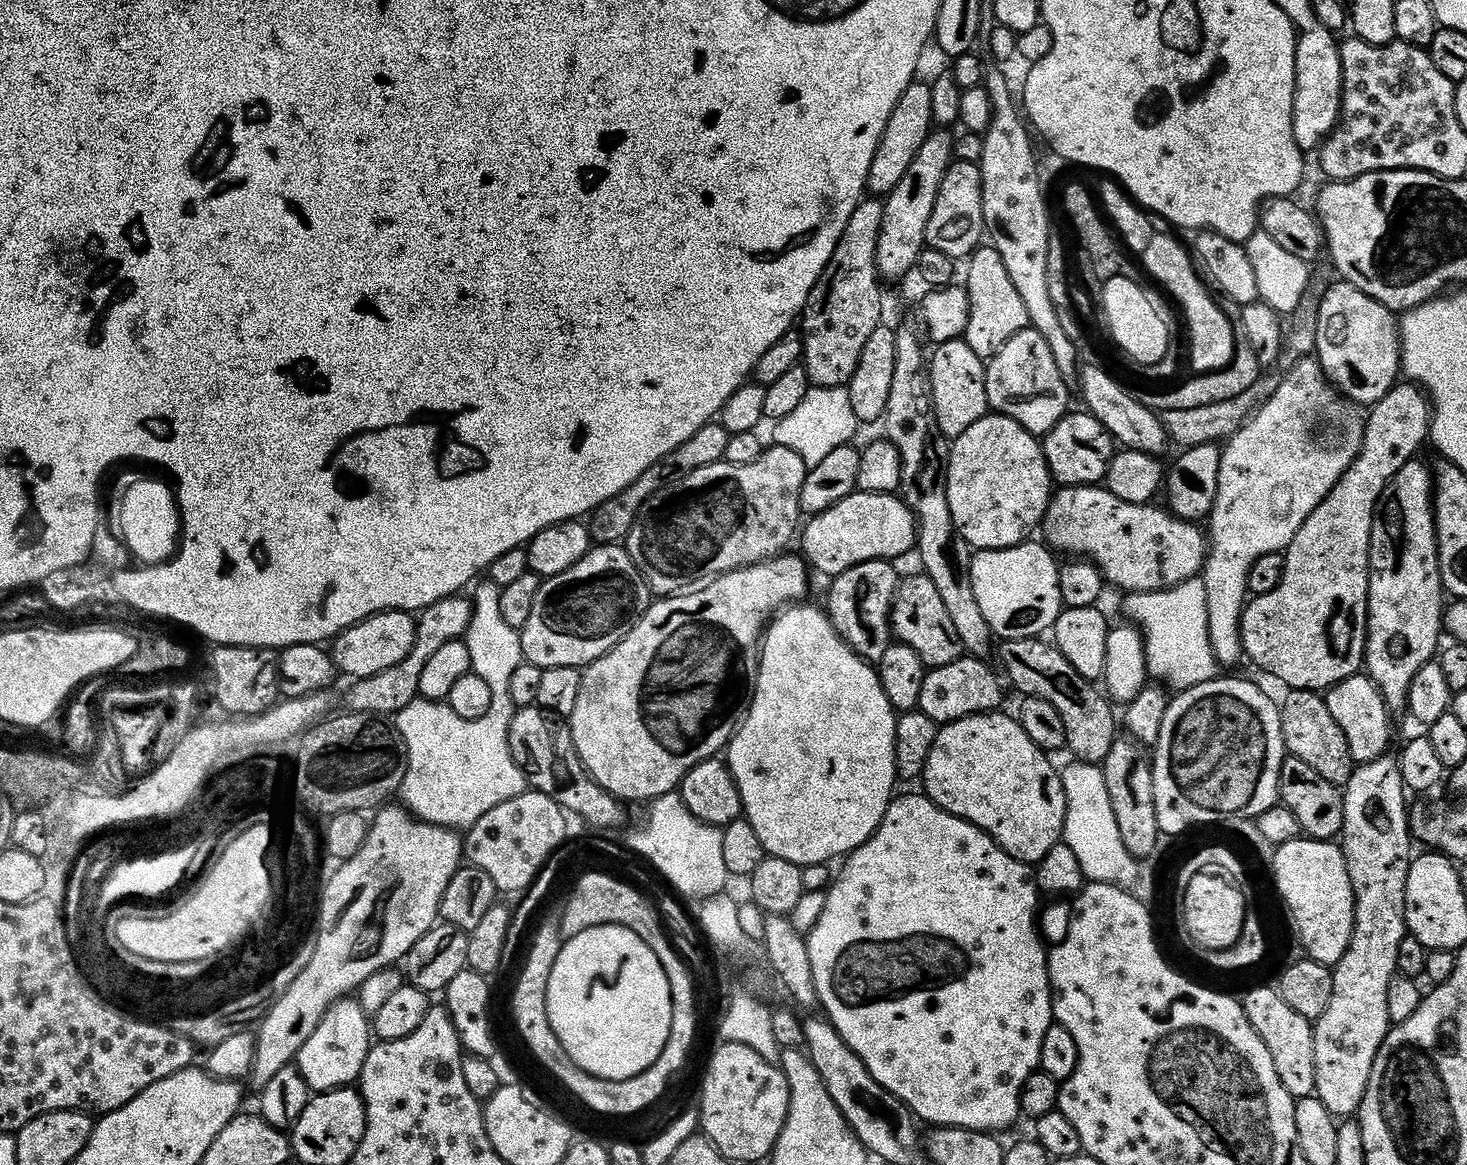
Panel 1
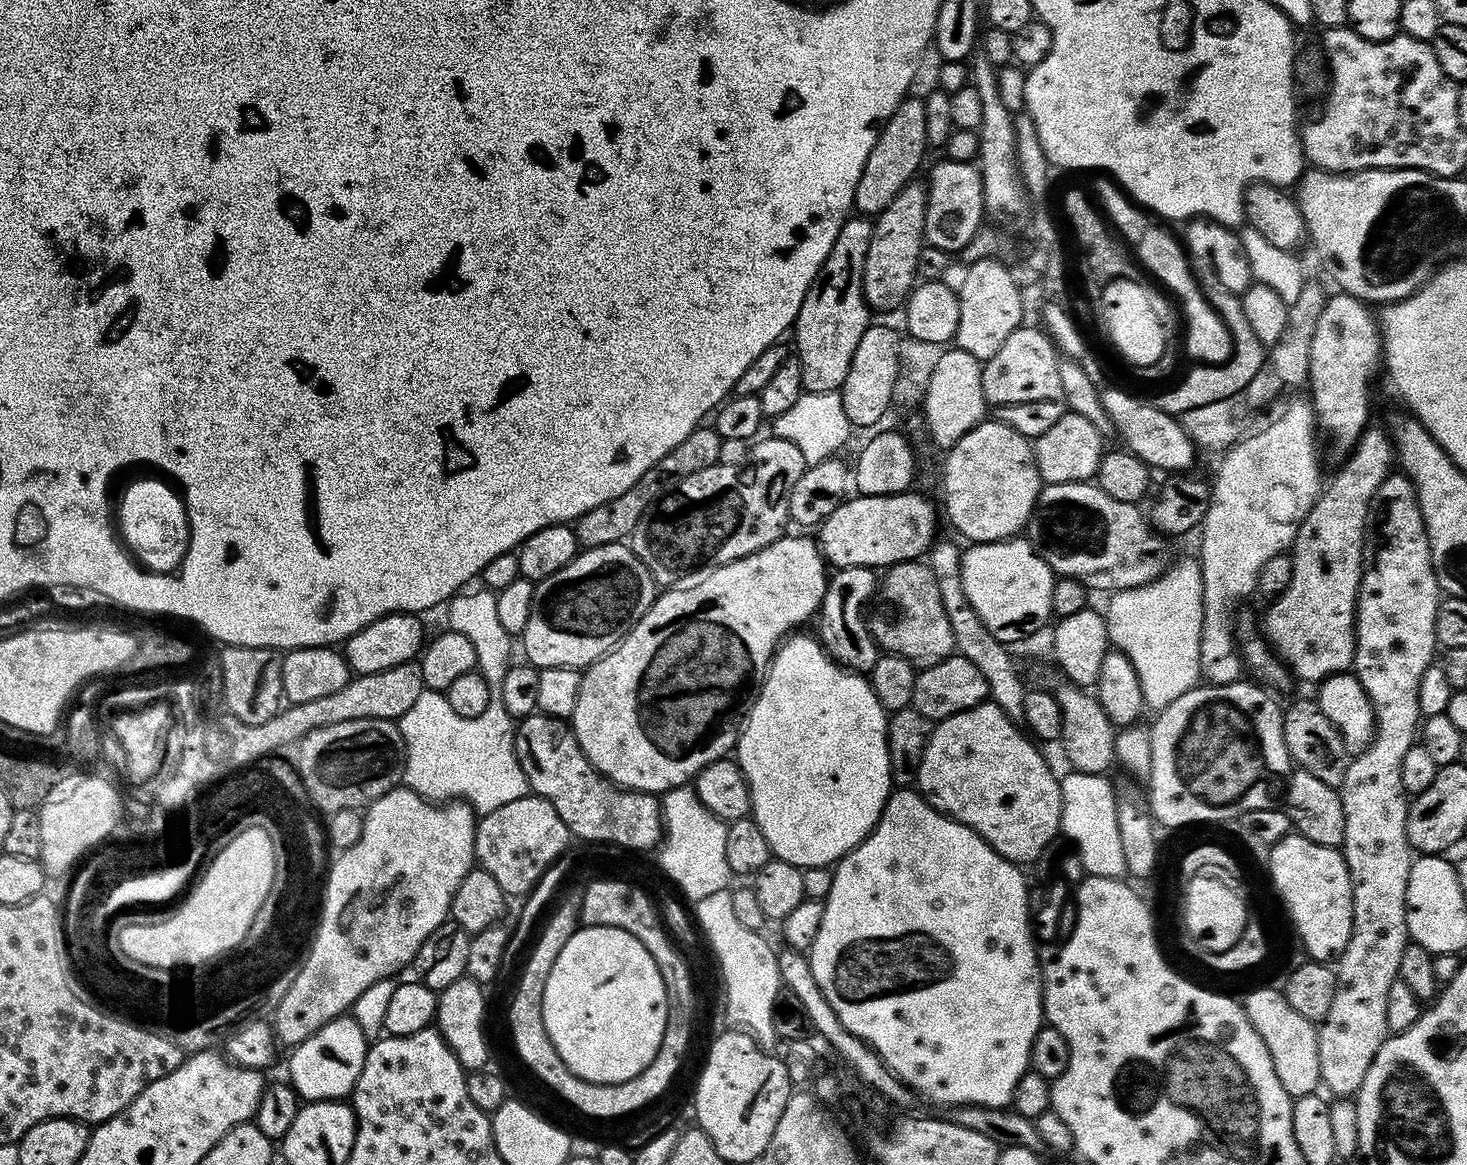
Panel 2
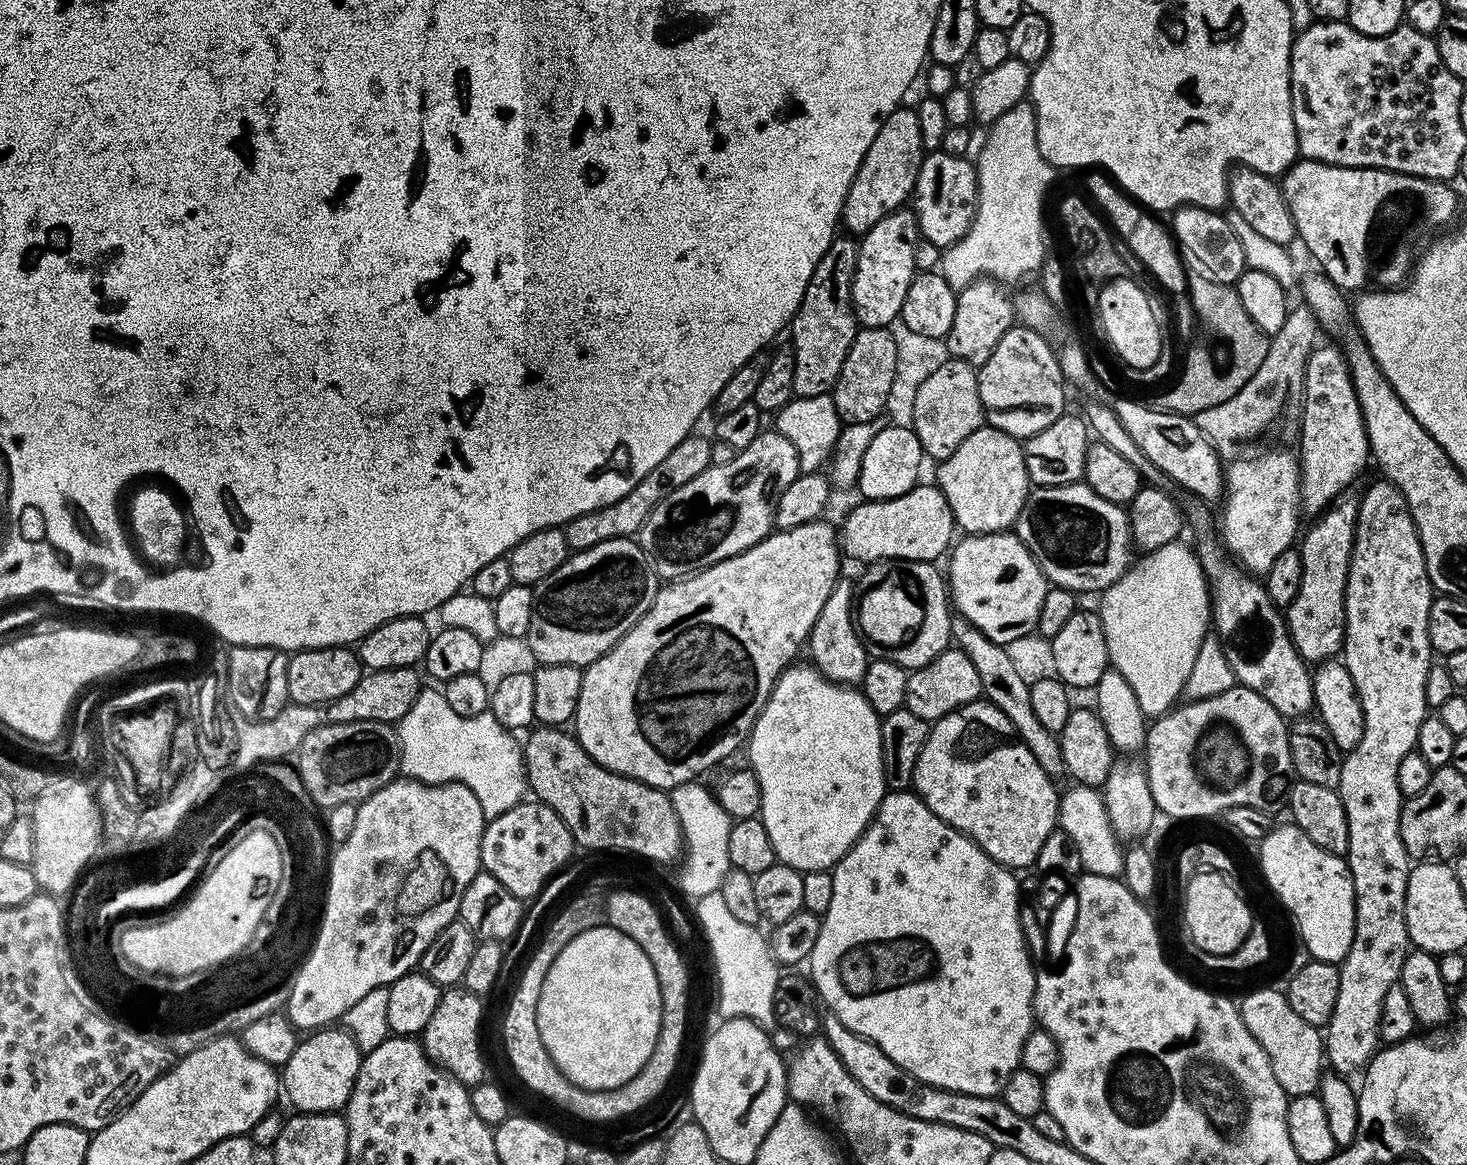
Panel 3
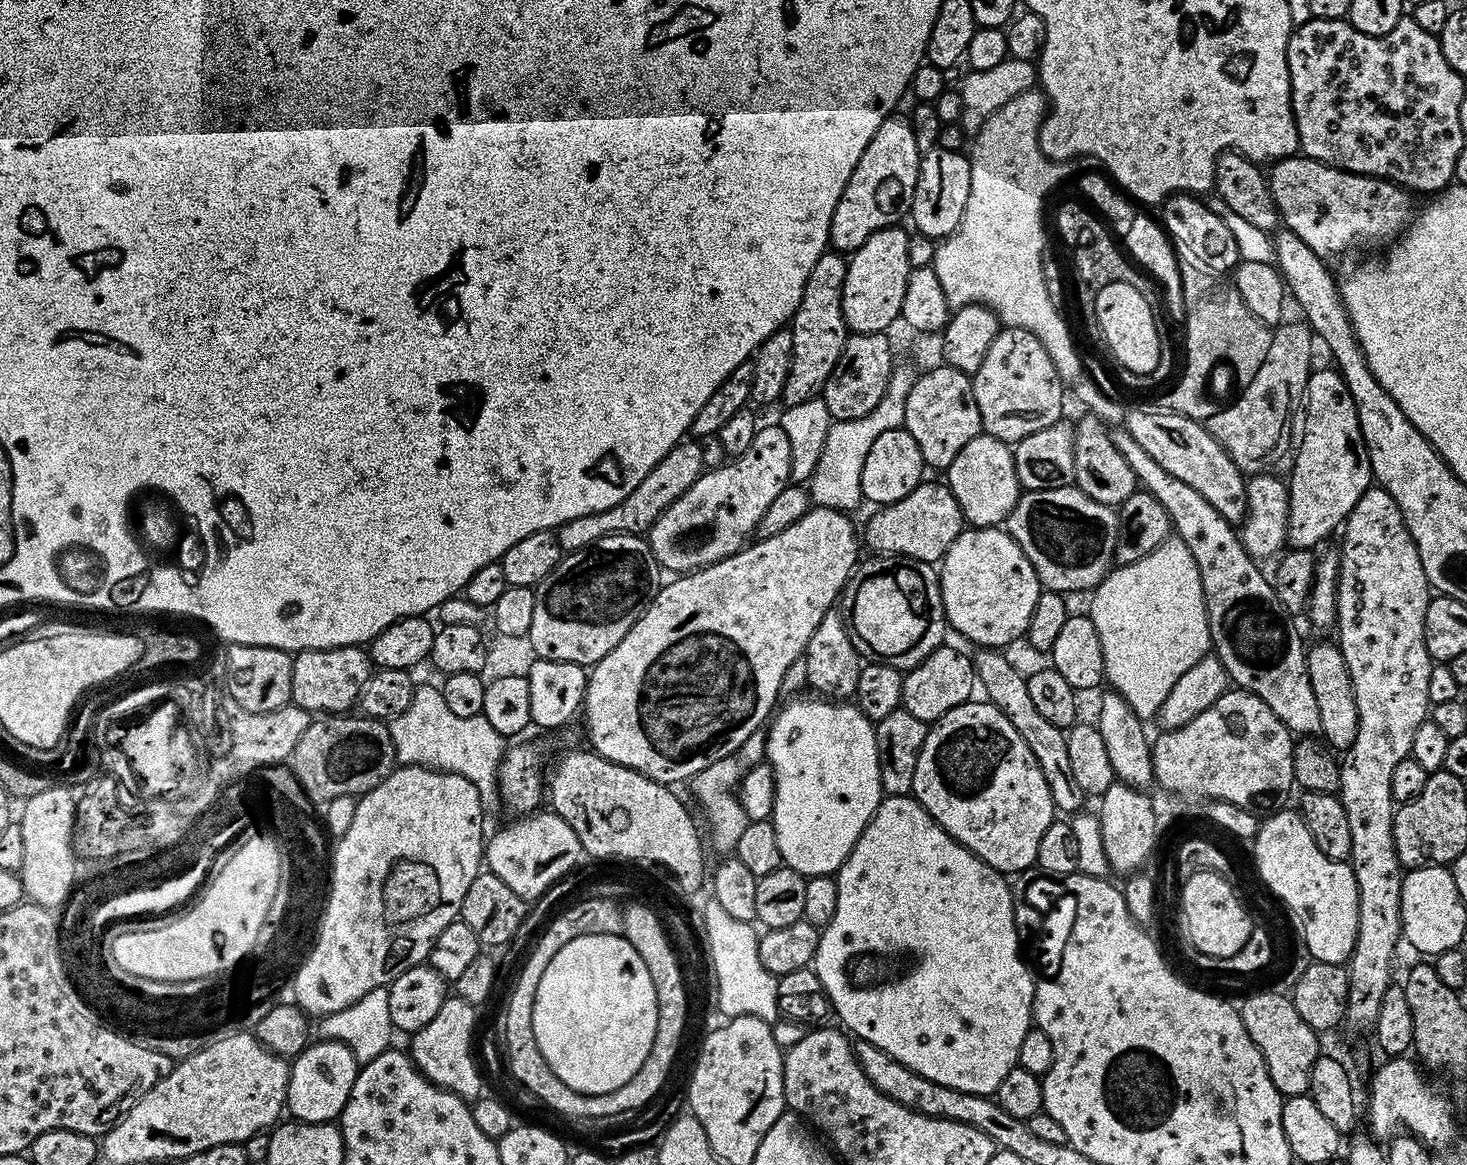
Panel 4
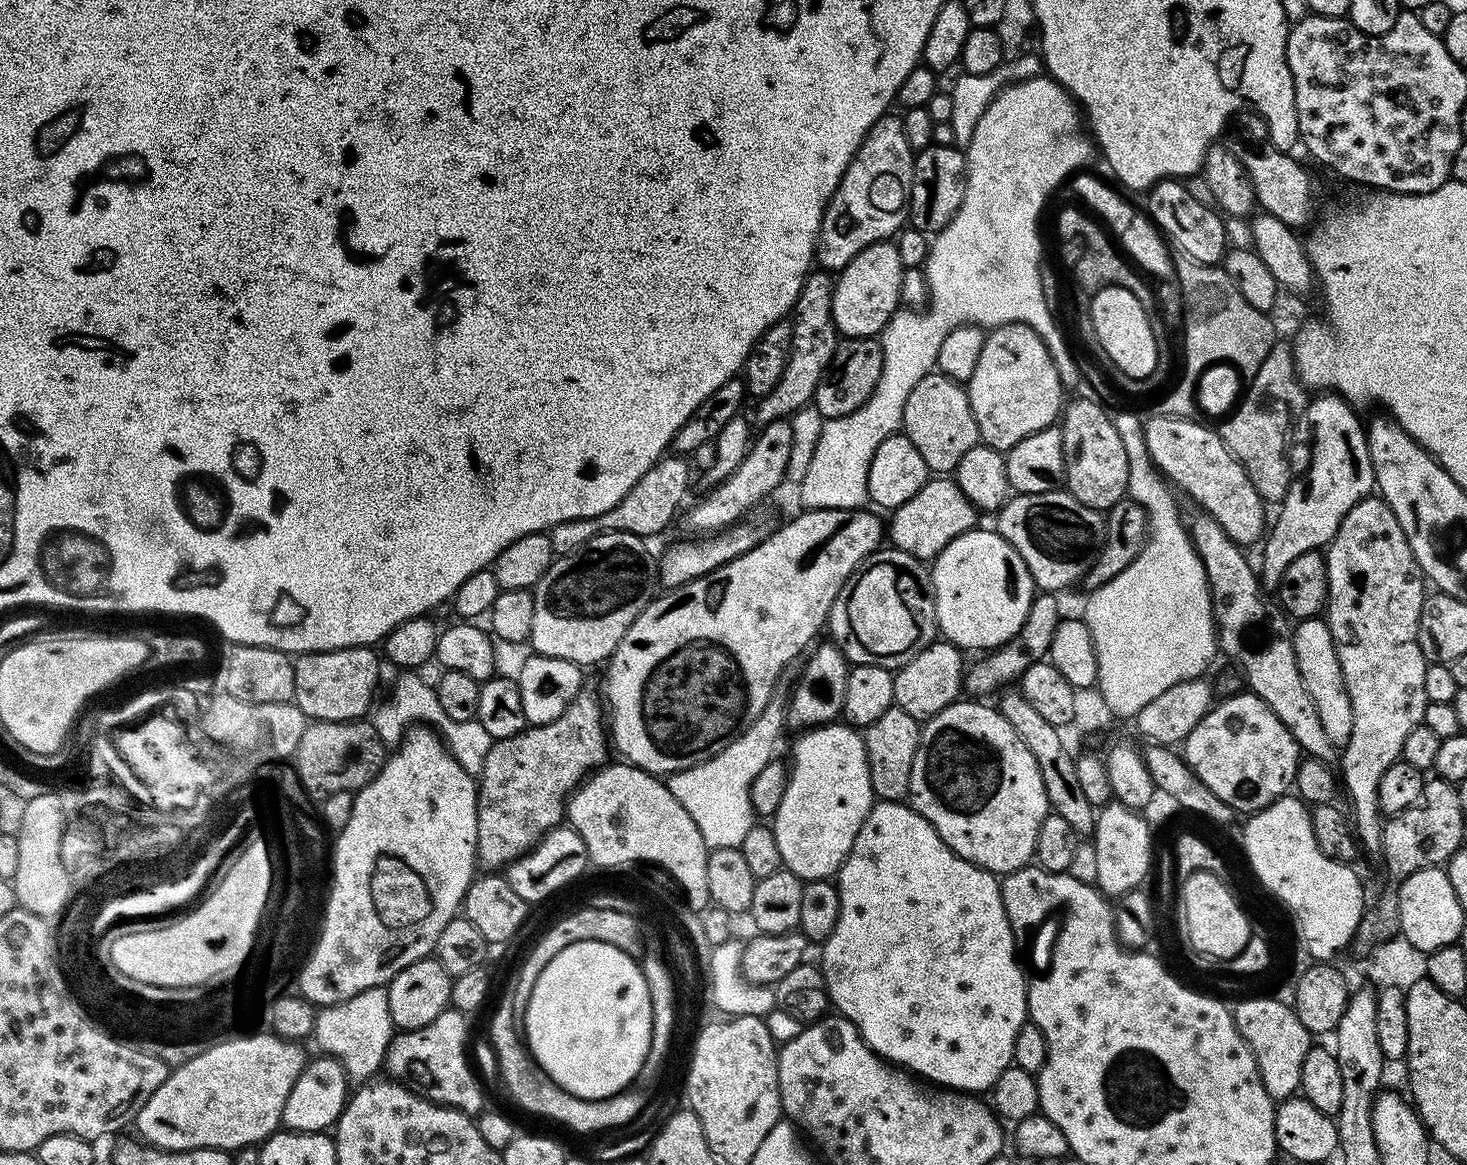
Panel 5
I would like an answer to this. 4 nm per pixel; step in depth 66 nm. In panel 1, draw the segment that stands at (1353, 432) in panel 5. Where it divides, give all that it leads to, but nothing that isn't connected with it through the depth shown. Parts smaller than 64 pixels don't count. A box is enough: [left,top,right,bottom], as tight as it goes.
[1314,283,1402,406]

